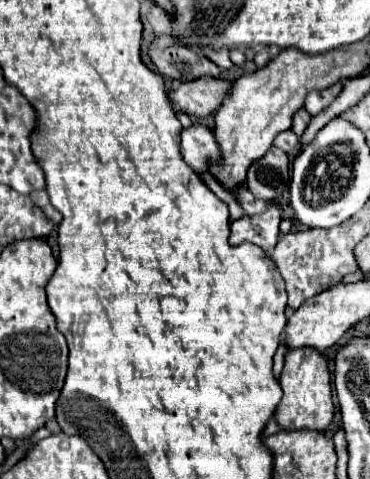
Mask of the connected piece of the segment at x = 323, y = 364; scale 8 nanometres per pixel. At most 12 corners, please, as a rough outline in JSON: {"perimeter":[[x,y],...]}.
{"perimeter":[[288,350],[276,420],[326,432],[334,418],[328,360]]}

